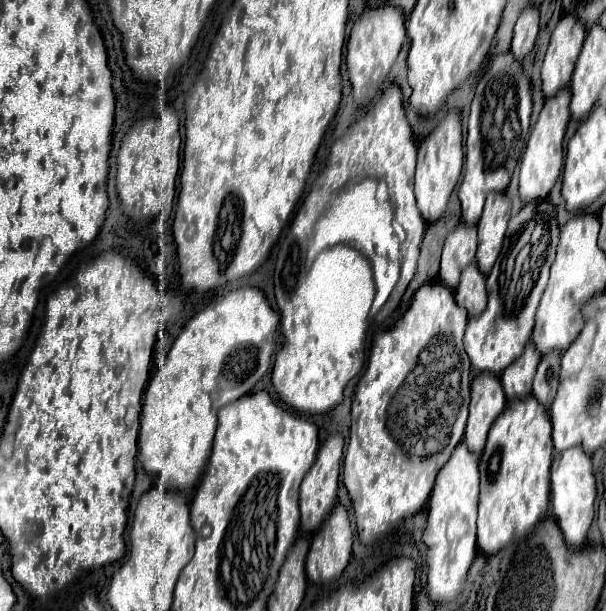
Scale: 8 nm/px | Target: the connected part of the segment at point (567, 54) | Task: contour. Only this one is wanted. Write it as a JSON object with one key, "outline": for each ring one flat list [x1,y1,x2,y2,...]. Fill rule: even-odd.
{"outline":[[575,16,561,18,557,28,553,30,551,44,547,48,541,68,545,98,555,96,559,88,565,88,571,82,571,72,581,52,585,34,585,26,579,20,575,20]]}

